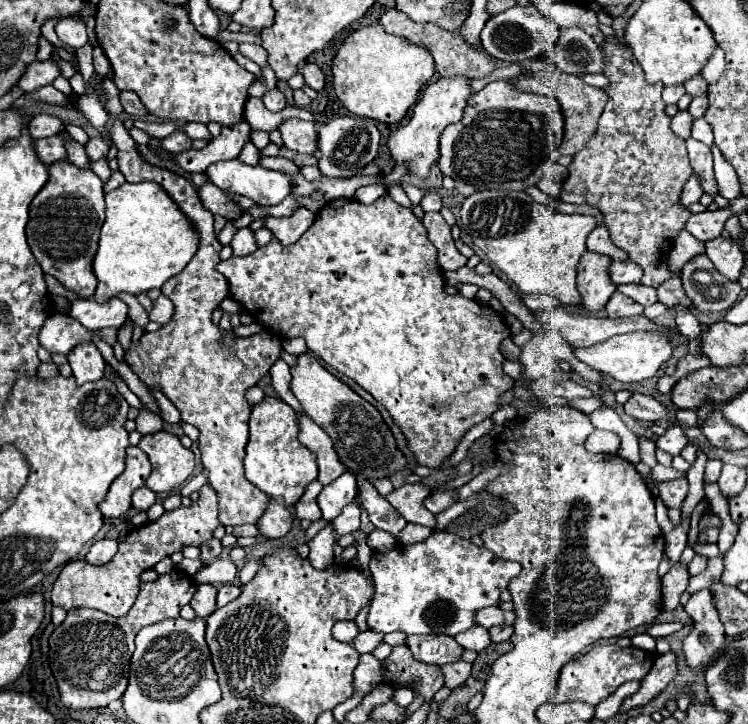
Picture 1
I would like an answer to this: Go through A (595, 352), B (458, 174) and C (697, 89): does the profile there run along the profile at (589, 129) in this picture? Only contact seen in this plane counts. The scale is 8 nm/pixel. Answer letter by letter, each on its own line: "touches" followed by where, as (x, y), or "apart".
A: apart
B: touches (553, 98)
C: apart

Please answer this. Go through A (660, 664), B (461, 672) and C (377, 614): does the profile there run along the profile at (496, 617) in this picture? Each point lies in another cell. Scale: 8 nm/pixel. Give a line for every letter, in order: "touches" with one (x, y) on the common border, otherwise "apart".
A: apart
B: apart
C: touches (481, 609)

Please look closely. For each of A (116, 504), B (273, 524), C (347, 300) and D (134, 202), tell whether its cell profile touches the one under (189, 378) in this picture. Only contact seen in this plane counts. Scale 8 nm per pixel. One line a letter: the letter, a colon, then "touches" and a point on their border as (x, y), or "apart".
A: apart
B: touches (263, 511)
C: touches (224, 277)
D: touches (182, 213)

